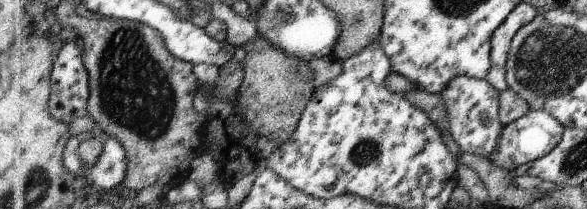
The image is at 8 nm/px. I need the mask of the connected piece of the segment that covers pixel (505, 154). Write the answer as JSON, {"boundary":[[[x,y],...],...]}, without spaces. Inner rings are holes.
{"boundary":[[[529,111],[515,122],[508,124],[501,134],[498,150],[494,150],[490,161],[494,166],[516,173],[521,165],[535,162],[553,152],[564,136],[565,127],[547,111]]]}

